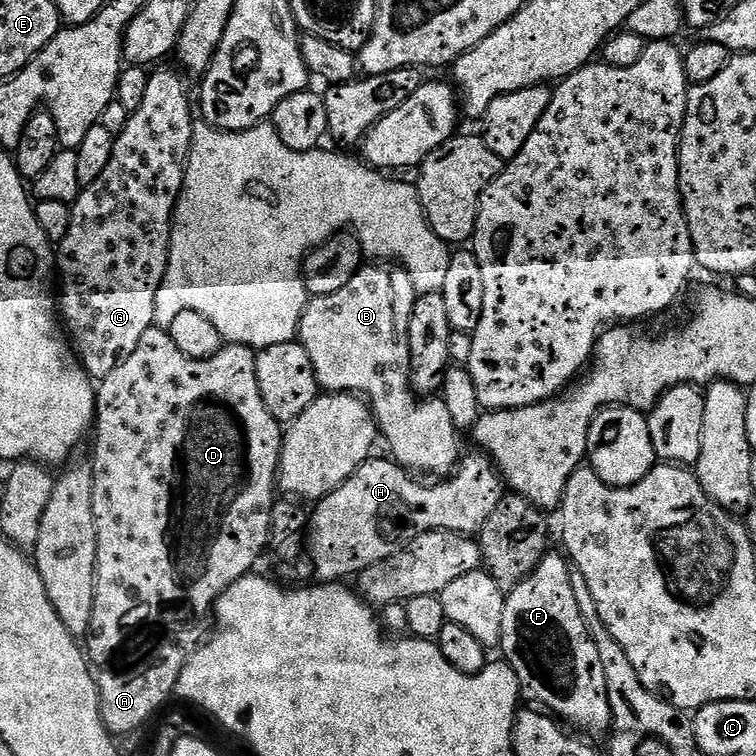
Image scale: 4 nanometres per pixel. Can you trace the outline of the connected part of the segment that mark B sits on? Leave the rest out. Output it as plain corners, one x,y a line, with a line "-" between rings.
365,263
338,294
309,299
300,319
298,343
310,354
325,393
350,392
368,401
379,435
388,439
391,459
409,473
447,478
462,459
461,433
450,419
446,402
417,396
408,377
410,314
417,295
410,274
399,263

